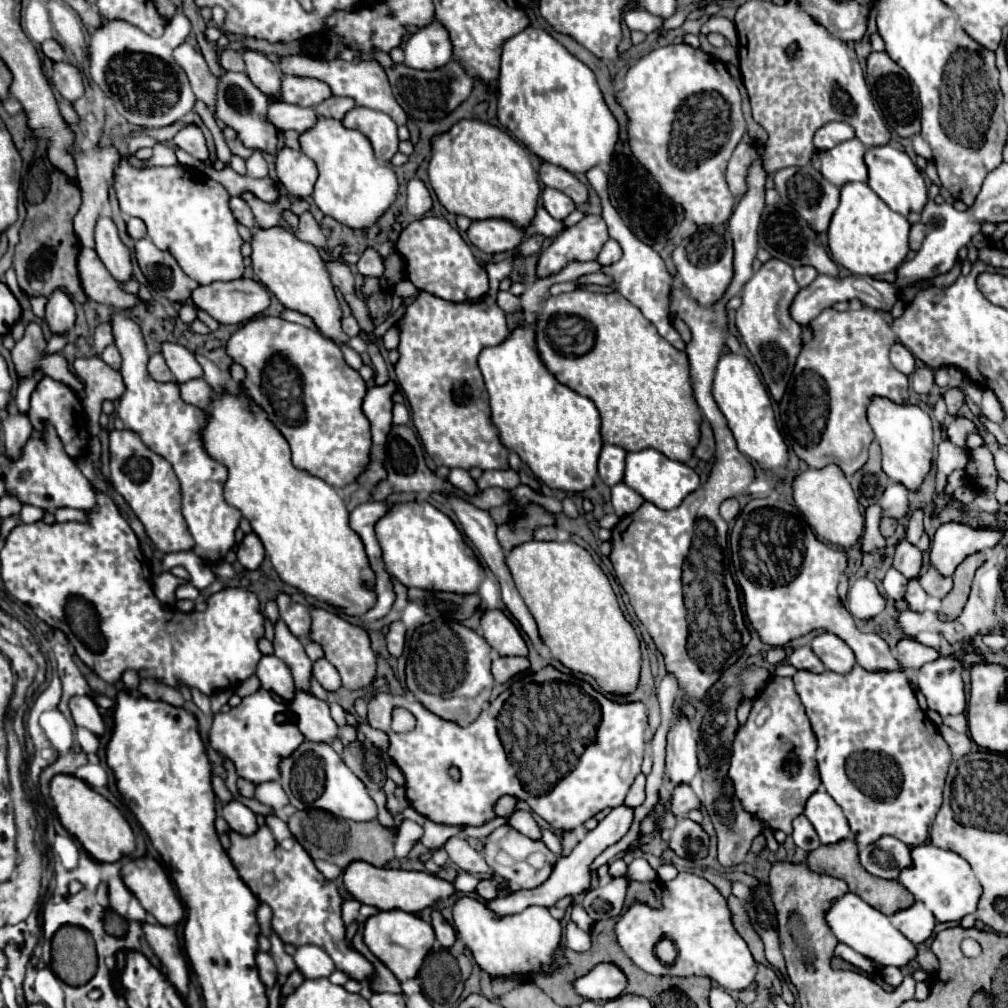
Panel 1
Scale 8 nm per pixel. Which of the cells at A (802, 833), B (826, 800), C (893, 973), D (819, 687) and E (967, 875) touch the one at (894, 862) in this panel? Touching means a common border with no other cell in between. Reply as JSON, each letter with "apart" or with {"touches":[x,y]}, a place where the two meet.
{"A":"apart","B":"apart","C":"apart","D":{"touches":[892,836]},"E":{"touches":[906,866]}}

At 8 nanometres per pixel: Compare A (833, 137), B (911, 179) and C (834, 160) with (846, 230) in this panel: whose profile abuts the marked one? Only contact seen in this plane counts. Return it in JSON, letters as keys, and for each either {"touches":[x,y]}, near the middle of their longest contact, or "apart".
{"A":"apart","B":{"touches":[885,202]},"C":{"touches":[854,181]}}

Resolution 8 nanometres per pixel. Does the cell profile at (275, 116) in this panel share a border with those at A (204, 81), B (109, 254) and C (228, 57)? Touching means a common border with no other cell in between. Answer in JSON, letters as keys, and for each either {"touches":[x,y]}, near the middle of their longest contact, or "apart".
{"A":"apart","B":"apart","C":"apart"}

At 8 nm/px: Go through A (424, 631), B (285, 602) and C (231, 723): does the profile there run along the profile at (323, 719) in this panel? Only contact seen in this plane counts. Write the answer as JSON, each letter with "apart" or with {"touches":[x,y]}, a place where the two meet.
{"A":"apart","B":"apart","C":{"touches":[295,720]}}

